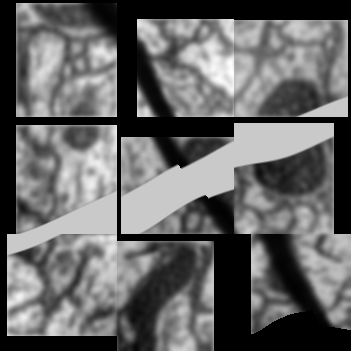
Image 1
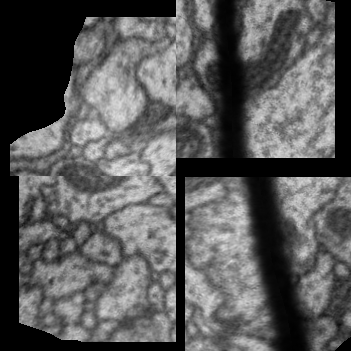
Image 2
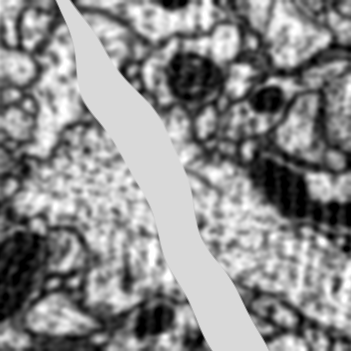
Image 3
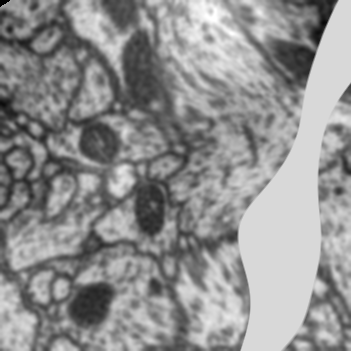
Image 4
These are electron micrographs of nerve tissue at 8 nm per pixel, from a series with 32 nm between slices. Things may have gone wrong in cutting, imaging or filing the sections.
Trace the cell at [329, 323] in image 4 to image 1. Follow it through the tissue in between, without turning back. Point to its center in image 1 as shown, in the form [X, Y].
[184, 26]

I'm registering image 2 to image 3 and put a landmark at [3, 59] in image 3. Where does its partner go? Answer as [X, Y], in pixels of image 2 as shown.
[121, 290]

